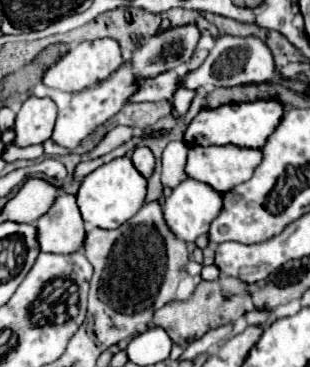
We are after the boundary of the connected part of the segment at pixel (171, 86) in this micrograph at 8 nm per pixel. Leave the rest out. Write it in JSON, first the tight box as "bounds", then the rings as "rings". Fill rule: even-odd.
{"bounds":[127,71,179,103],"rings":[[[165,71],[157,77],[149,77],[149,79],[137,79],[139,89],[127,99],[131,103],[139,103],[139,101],[161,101],[161,99],[171,99],[173,93],[177,91],[179,79],[173,71]]]}

